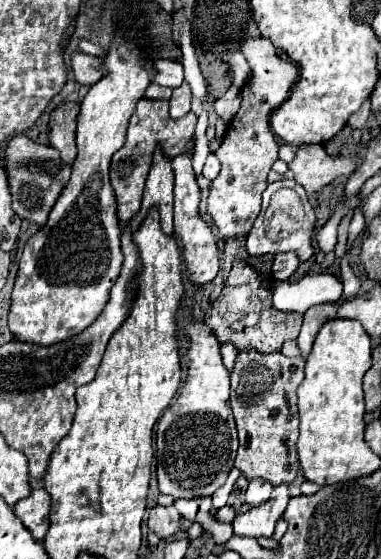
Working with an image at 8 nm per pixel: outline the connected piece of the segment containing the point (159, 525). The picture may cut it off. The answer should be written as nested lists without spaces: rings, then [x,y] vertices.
[[[154,506],[150,510],[148,528],[152,532],[156,532],[156,536],[160,540],[170,540],[178,530],[182,530],[182,516],[176,512],[174,506],[170,506],[170,508]]]

